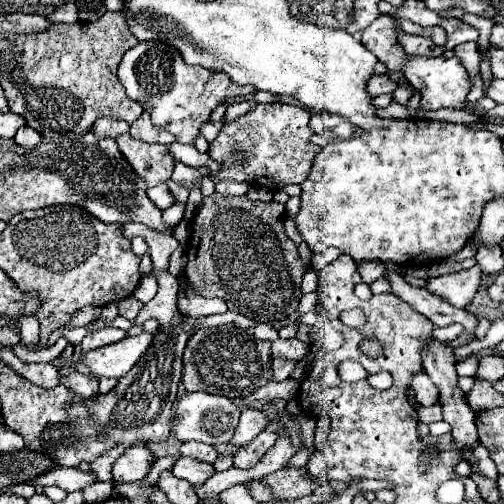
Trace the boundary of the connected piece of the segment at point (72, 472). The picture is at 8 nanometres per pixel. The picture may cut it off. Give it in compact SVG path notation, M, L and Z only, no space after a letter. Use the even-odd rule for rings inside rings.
M54 466L52 470L28 480L28 484L32 486L58 486L66 492L76 492L82 490L84 486L94 482L94 474L84 474L80 468L60 468Z

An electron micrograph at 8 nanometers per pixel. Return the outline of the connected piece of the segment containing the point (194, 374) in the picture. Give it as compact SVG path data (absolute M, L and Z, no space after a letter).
M234 324L206 328L196 332L184 350L184 376L186 392L212 392L228 398L246 396L272 380L272 352L270 342L256 340L252 330L242 330Z

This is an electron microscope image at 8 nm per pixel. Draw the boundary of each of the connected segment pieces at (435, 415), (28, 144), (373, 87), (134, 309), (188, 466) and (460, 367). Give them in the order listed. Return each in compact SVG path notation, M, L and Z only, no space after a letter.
M434 406L434 408L418 408L418 418L424 424L438 422L438 420L442 420L442 408L440 406Z
M22 126L22 128L16 132L16 136L14 136L14 142L16 142L18 146L22 146L22 148L34 148L40 140L42 140L40 134L38 134L36 130L28 128L28 126Z
M382 74L382 76L372 76L372 80L368 82L368 92L372 96L380 96L380 94L392 94L396 90L396 82L388 76L388 74Z
M130 296L118 302L118 312L122 313L122 316L128 320L134 320L142 309L142 306L142 302Z
M180 456L180 458L176 460L174 468L172 468L172 474L174 474L174 476L184 478L184 480L188 480L188 482L194 484L194 486L204 484L214 472L216 472L216 470L214 470L212 464L206 464L206 462L188 458L188 456Z
M466 358L462 362L456 364L456 370L458 370L458 376L474 376L476 374L476 368L478 368L478 358Z

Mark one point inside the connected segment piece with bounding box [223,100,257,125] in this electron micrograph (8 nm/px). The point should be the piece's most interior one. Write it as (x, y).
(235, 110)

